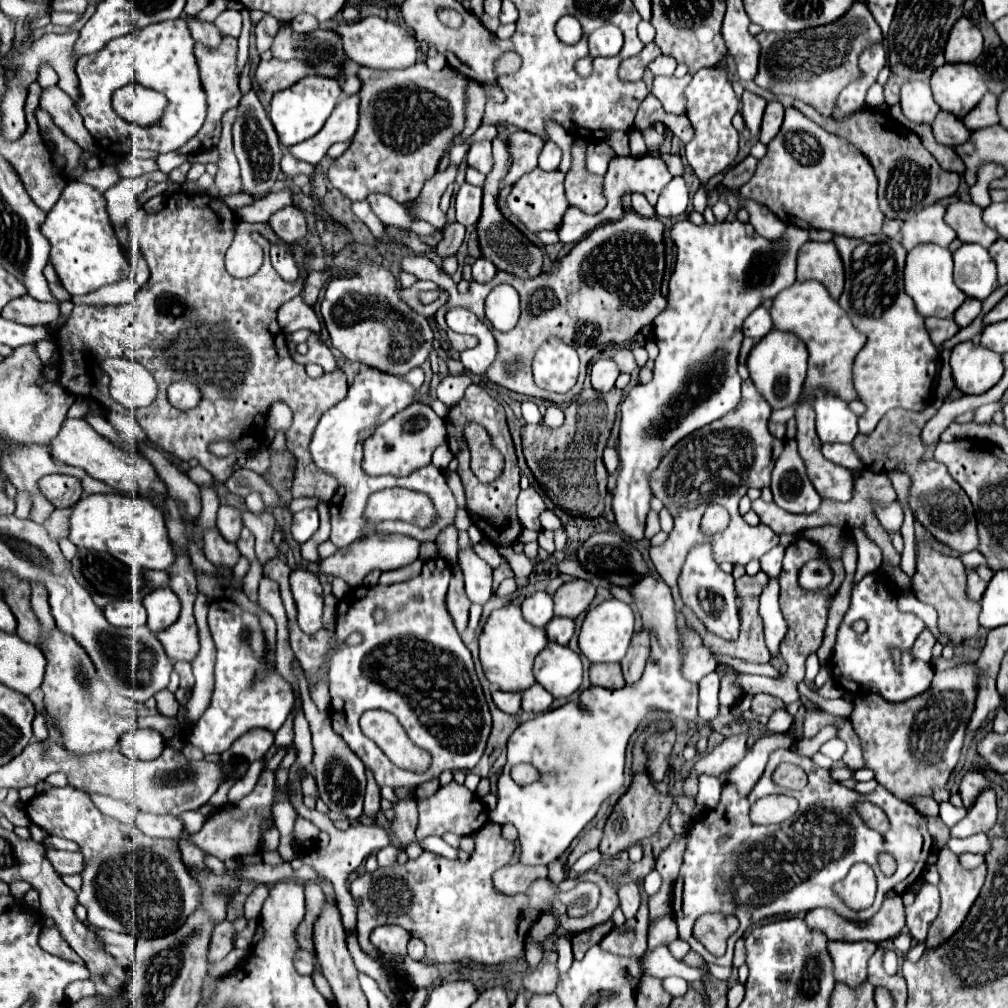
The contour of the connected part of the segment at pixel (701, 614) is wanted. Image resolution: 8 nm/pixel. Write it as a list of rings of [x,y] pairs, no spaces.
[[[696,544],[692,548],[692,552],[688,552],[680,578],[678,578],[678,586],[680,586],[680,596],[682,596],[684,604],[694,610],[694,614],[706,624],[706,628],[710,632],[714,632],[716,636],[726,638],[726,640],[738,638],[740,620],[738,620],[738,608],[736,608],[734,578],[732,578],[732,574],[722,572],[718,568],[718,564],[714,562],[712,544]]]

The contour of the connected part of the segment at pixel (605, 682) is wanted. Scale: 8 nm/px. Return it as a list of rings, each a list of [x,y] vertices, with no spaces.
[[[592,664],[590,682],[602,688],[624,688],[626,686],[620,664]]]

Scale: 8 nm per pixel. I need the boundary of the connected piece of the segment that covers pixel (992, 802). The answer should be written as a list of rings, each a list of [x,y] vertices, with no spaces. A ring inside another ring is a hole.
[[[986,786],[974,806],[968,810],[968,814],[956,824],[950,828],[950,834],[952,838],[968,838],[972,834],[978,834],[978,832],[988,832],[994,822],[996,822],[996,792],[992,786]]]

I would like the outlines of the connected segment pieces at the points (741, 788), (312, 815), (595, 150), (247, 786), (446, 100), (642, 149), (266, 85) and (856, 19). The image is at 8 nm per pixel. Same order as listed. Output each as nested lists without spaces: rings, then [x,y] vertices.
[[[776,734],[776,736],[760,738],[760,740],[750,748],[750,752],[742,758],[742,762],[738,762],[738,764],[730,770],[726,782],[734,784],[740,796],[748,796],[748,792],[750,792],[750,790],[754,788],[754,784],[760,780],[768,756],[770,756],[776,748],[790,748],[792,744],[794,744],[792,734]]]
[[[296,792],[294,796],[290,796],[290,802],[292,802],[294,810],[296,810],[300,816],[308,818],[308,820],[314,822],[320,830],[324,830],[324,832],[330,834],[330,846],[311,849],[311,851],[324,852],[306,852],[306,854],[304,854],[304,862],[310,864],[310,866],[314,866],[320,876],[324,876],[326,880],[332,882],[332,886],[334,886],[334,890],[336,890],[336,906],[338,906],[340,916],[342,916],[342,924],[344,924],[346,928],[356,926],[356,908],[354,908],[354,904],[352,904],[352,896],[350,896],[350,892],[348,892],[348,884],[346,884],[346,882],[348,882],[348,876],[360,868],[360,864],[364,862],[364,858],[368,858],[370,854],[378,852],[378,850],[382,850],[384,846],[388,846],[388,844],[392,842],[392,836],[390,836],[384,828],[374,826],[374,824],[356,824],[356,826],[350,826],[348,830],[342,832],[342,830],[338,830],[338,828],[332,824],[332,820],[328,820],[328,816],[324,816],[324,814],[318,812],[316,808],[304,806],[304,804],[302,804],[302,792]]]
[[[592,142],[592,144],[588,144],[588,152],[586,154],[588,154],[586,168],[590,172],[594,172],[594,174],[600,174],[600,176],[606,174],[610,160],[616,156],[612,152],[612,148],[608,144],[604,144],[604,142]]]
[[[262,760],[254,762],[254,770],[248,770],[246,776],[244,776],[242,780],[238,780],[238,782],[230,788],[228,800],[230,800],[232,804],[238,804],[244,796],[248,796],[248,794],[254,790],[254,786],[256,786],[260,774],[262,774]]]
[[[418,60],[410,68],[404,70],[372,70],[360,68],[358,76],[362,80],[360,88],[360,126],[356,136],[352,138],[350,148],[336,158],[328,168],[330,184],[340,190],[348,200],[364,200],[372,192],[388,194],[396,202],[406,204],[412,202],[426,180],[430,180],[436,170],[442,154],[454,142],[454,138],[464,130],[466,124],[466,86],[468,78],[460,76],[458,70],[450,66],[430,72],[426,62]]]
[[[630,130],[630,154],[632,156],[644,156],[646,154],[646,146],[644,146],[644,138],[640,130]]]
[[[268,60],[268,62],[260,62],[256,68],[256,82],[258,88],[264,94],[276,94],[292,84],[296,84],[300,78],[308,76],[310,68],[304,66],[300,60]]]
[[[856,2],[848,14],[828,26],[818,26],[804,32],[760,32],[756,34],[756,40],[760,42],[762,52],[754,82],[774,94],[788,94],[798,98],[828,116],[840,90],[862,78],[858,68],[858,54],[866,44],[880,42],[882,30],[878,28],[872,12],[862,2]]]

